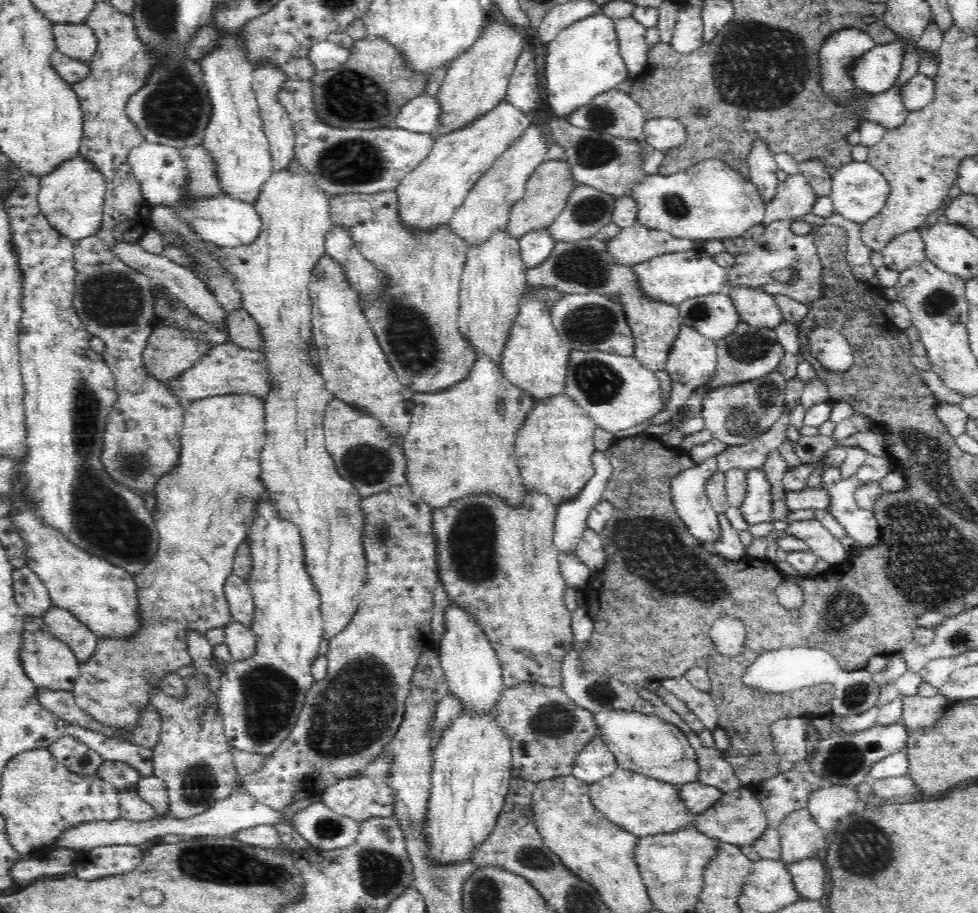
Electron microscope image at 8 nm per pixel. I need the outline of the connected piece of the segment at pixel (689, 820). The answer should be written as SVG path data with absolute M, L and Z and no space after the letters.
M616 768L611 776L606 776L589 786L592 805L609 820L642 838L656 834L672 834L682 828L692 827L699 814L691 812L680 797L678 786L654 780L651 777L626 768Z

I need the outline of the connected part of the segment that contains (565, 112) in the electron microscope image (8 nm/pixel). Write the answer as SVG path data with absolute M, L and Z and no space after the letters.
M604 13L592 14L574 22L549 42L546 50L546 100L550 110L558 118L567 120L578 108L590 105L596 96L617 90L622 82L633 80L620 54L613 20Z

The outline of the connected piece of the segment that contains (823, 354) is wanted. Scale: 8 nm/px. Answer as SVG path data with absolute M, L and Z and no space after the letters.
M816 328L808 338L813 357L830 374L844 374L854 364L854 351L850 342L832 328Z

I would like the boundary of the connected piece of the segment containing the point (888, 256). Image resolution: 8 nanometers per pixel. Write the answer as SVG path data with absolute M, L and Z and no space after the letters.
M912 229L892 237L881 253L884 265L899 274L927 259L926 245L924 245L922 233L918 229Z

